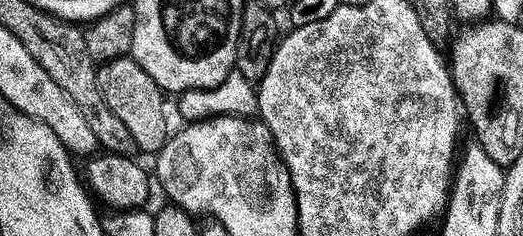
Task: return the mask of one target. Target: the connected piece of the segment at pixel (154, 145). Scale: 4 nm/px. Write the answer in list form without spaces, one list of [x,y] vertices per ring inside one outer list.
[[[132,57],[118,59],[116,62],[103,64],[99,68],[98,79],[104,101],[108,101],[108,109],[112,109],[112,113],[116,113],[128,133],[132,133],[132,141],[136,141],[139,152],[159,153],[164,150],[172,136],[170,119],[166,116],[167,96],[156,85],[156,81],[145,73],[143,67]]]

